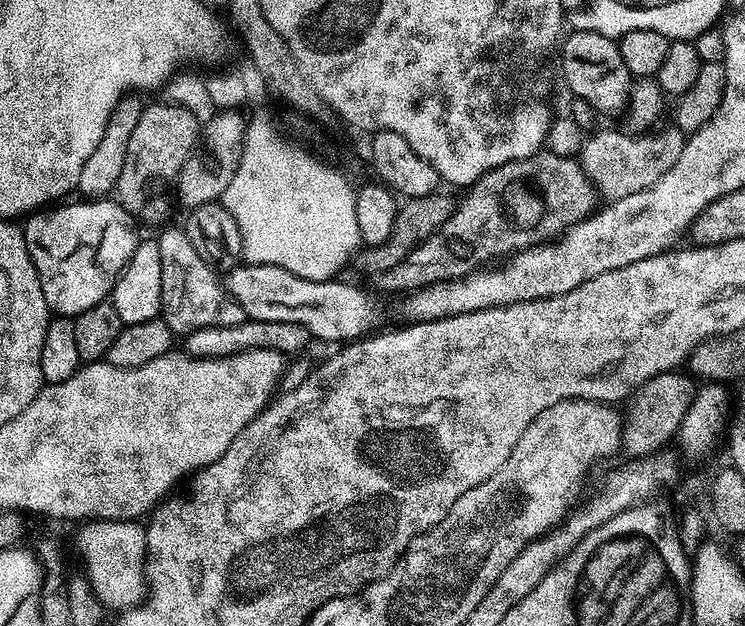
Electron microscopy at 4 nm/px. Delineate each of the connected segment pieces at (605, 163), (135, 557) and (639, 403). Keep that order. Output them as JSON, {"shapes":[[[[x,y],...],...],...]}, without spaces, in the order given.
{"shapes":[[[[675,126],[661,127],[647,134],[629,134],[623,130],[617,132],[600,132],[596,130],[585,139],[578,159],[584,166],[597,191],[609,201],[626,198],[626,194],[638,194],[638,190],[646,190],[654,186],[678,162],[684,149],[685,133]]],[[[93,520],[83,525],[80,550],[84,554],[86,575],[94,586],[94,594],[105,609],[139,608],[146,600],[148,581],[144,575],[146,528],[134,520]]],[[[673,370],[671,372],[663,372],[654,378],[650,378],[637,388],[634,395],[631,397],[630,405],[632,409],[629,410],[628,416],[626,412],[626,427],[624,429],[624,439],[622,441],[623,451],[632,458],[648,458],[659,450],[663,444],[668,444],[673,439],[677,439],[680,428],[684,425],[684,419],[688,417],[688,408],[692,405],[692,400],[696,397],[698,391],[698,384],[691,375],[685,374],[683,371]]]]}

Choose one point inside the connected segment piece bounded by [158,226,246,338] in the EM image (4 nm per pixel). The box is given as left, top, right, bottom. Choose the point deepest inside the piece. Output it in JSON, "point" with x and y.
{"point":[193,298]}

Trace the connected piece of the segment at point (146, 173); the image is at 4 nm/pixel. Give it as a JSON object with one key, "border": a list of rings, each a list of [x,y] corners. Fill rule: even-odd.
{"border":[[[159,102],[145,107],[138,127],[130,138],[126,162],[116,183],[115,199],[137,221],[163,225],[168,216],[168,200],[164,195],[173,191],[178,174],[200,138],[202,125],[190,110],[180,105]]]}

